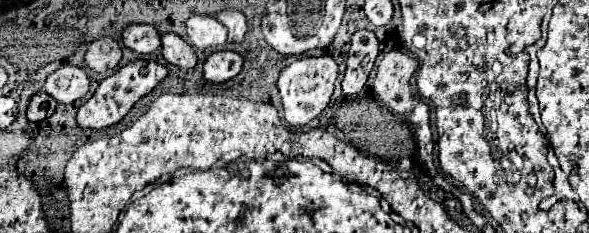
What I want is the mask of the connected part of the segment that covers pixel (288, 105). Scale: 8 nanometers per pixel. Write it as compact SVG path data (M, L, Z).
M320 55L320 57L298 57L292 61L288 67L280 71L278 77L278 89L284 105L284 119L292 127L300 127L310 123L316 115L322 113L322 109L328 105L330 95L334 91L334 81L336 81L338 65L330 55Z

